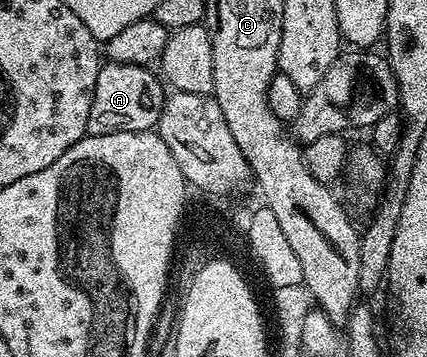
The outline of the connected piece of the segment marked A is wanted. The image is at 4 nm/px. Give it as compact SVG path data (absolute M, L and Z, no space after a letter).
M106 60L99 71L99 79L95 79L91 115L87 115L87 134L94 137L116 133L148 133L158 124L166 98L166 86L152 68Z

